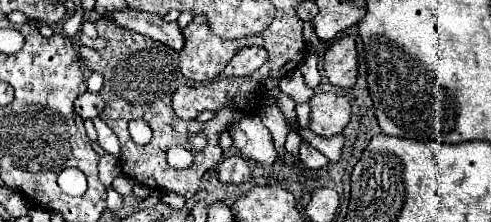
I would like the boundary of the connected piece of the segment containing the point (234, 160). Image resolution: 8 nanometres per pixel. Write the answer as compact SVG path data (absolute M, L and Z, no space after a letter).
M229 155L225 161L217 167L217 177L225 185L241 185L247 183L251 177L249 161L245 161L241 155Z

